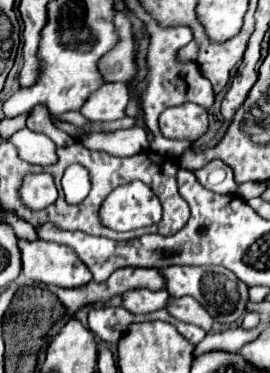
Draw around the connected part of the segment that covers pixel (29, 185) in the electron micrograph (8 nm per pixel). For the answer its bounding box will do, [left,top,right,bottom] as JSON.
[20,172,58,210]

